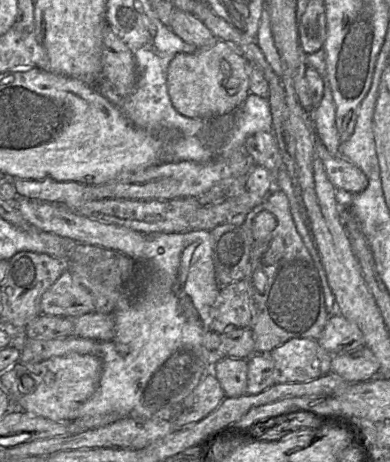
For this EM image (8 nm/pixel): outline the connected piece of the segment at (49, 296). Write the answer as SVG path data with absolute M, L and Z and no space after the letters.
M64 271L42 295L40 309L42 315L74 317L95 311L95 306L89 291Z

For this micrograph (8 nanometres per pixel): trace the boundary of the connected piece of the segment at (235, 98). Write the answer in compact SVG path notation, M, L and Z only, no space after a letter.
M216 39L193 53L176 54L168 66L167 84L171 102L179 113L211 119L232 112L250 93L248 61L232 45Z

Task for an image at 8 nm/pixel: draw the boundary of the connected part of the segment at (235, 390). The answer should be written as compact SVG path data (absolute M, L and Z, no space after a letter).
M223 358L212 367L212 372L227 397L236 397L247 393L248 363L246 359Z

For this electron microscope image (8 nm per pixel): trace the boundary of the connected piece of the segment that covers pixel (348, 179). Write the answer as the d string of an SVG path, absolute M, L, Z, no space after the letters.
M317 135L315 150L328 180L341 195L354 195L367 187L368 180L365 174L348 159L330 154Z

